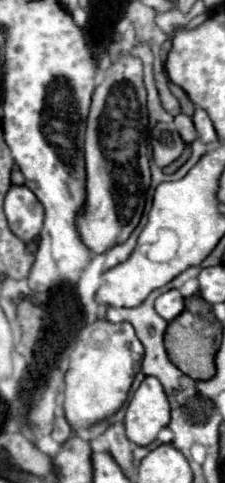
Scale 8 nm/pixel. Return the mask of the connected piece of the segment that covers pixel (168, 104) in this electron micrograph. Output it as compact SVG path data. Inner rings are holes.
M156 82L156 88L158 88L158 94L160 94L164 110L168 110L172 116L178 116L180 114L180 102L174 98L174 94L168 88L168 84L166 82Z

